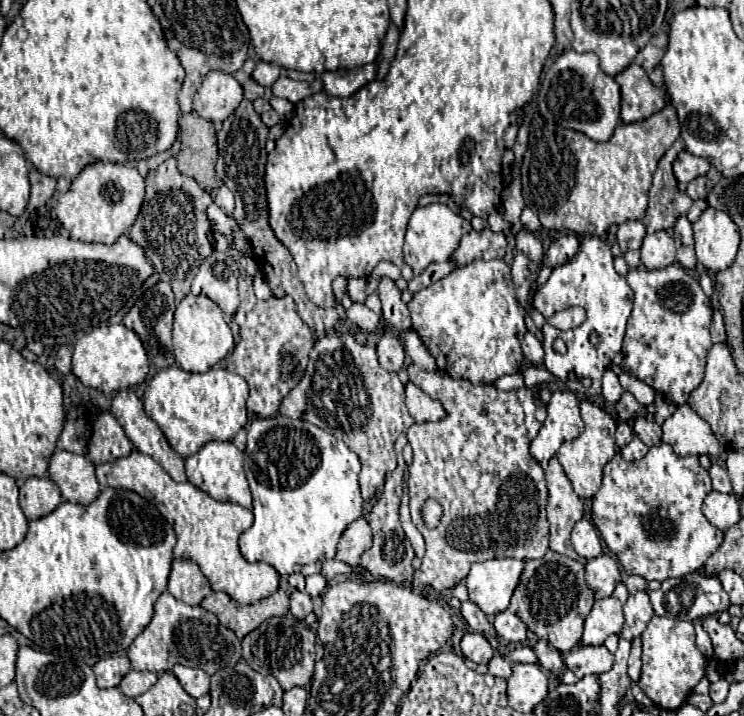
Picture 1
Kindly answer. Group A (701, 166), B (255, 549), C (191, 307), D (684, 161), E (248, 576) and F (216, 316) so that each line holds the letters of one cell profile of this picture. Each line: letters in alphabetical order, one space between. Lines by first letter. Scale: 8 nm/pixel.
A D
B
C F
E

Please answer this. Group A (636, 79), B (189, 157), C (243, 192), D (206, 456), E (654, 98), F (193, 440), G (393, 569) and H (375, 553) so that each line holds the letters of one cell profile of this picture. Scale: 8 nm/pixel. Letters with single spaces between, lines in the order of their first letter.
A E
B
C
D
F
G H

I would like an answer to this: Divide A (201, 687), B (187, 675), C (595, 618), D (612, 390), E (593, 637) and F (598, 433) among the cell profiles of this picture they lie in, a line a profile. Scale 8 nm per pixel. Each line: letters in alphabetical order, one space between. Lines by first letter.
A B
C E
D
F

